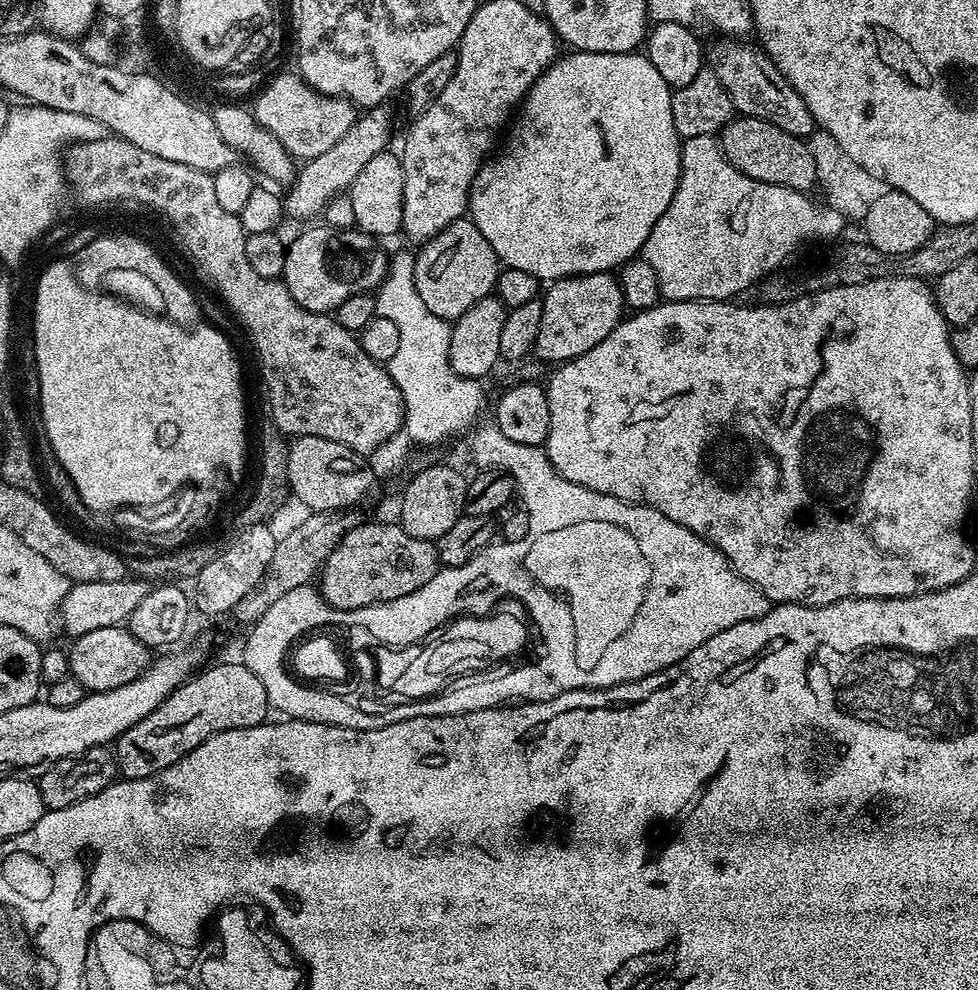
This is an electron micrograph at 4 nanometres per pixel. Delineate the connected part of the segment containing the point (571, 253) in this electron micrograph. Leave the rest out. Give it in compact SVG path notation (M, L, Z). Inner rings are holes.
M575 50L567 54L569 56L561 55L556 59L534 82L534 86L524 97L522 107L511 125L512 133L510 133L511 128L507 133L509 136L504 144L504 152L497 151L491 159L480 165L478 174L472 179L472 189L468 195L470 219L478 226L482 238L490 242L501 265L505 269L526 271L539 282L551 282L567 276L581 276L594 272L612 272L619 269L620 265L625 264L626 261L639 257L646 238L650 238L650 230L654 230L654 222L658 222L658 218L666 214L666 206L670 206L674 198L674 190L678 190L680 181L682 137L678 134L678 130L674 130L673 89L669 88L662 74L654 70L647 55L639 51L606 54Z

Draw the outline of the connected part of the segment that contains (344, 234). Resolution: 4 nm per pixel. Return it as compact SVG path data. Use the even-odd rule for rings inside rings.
M319 226L304 232L296 241L287 245L285 254L285 268L282 275L285 286L290 290L294 302L311 312L335 313L346 298L356 296L360 292L371 293L379 289L384 277L388 275L390 260L380 248L375 248L373 241L359 230L345 230L342 228L329 228Z

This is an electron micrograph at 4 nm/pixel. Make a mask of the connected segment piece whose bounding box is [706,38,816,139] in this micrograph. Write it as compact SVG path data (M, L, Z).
M720 38L717 41L717 44L707 45L706 64L718 74L718 82L726 86L726 94L730 94L730 102L739 115L762 118L800 139L815 133L815 120L806 102L802 102L802 94L790 86L769 56L764 55L759 47L750 48L740 38Z

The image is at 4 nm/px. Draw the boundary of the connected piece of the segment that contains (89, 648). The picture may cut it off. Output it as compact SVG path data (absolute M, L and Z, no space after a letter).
M124 626L90 630L90 634L77 636L71 643L72 648L67 649L69 673L88 692L118 690L118 686L126 686L139 678L150 663L150 649Z

